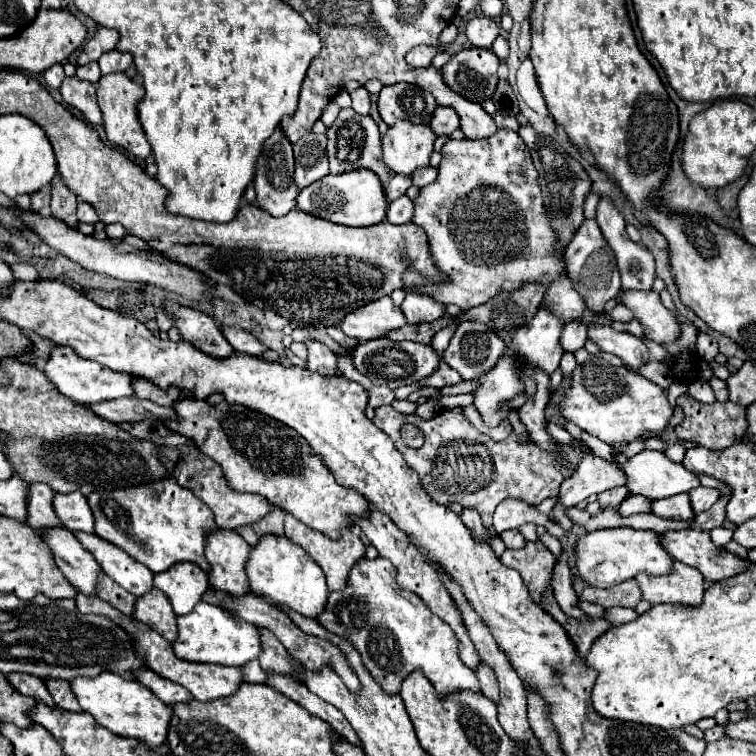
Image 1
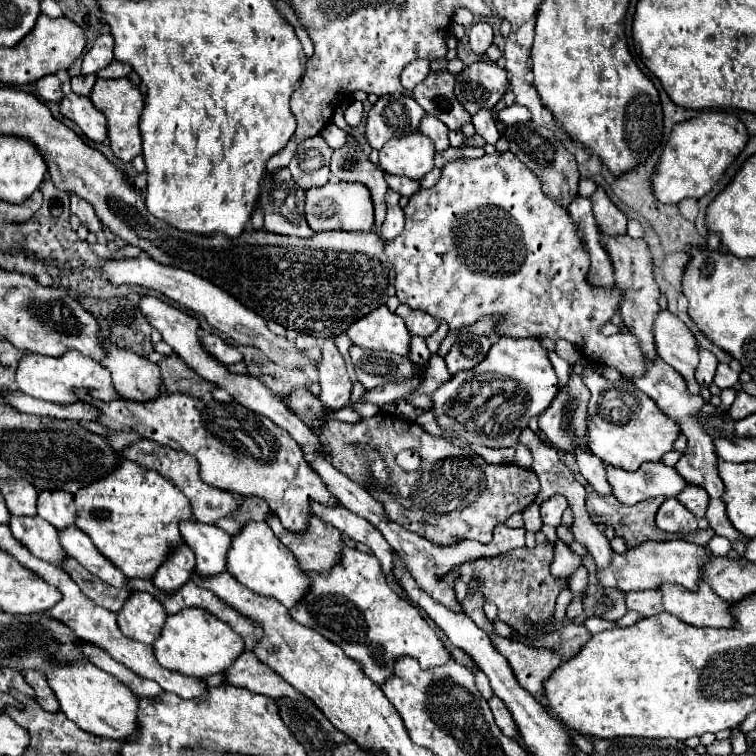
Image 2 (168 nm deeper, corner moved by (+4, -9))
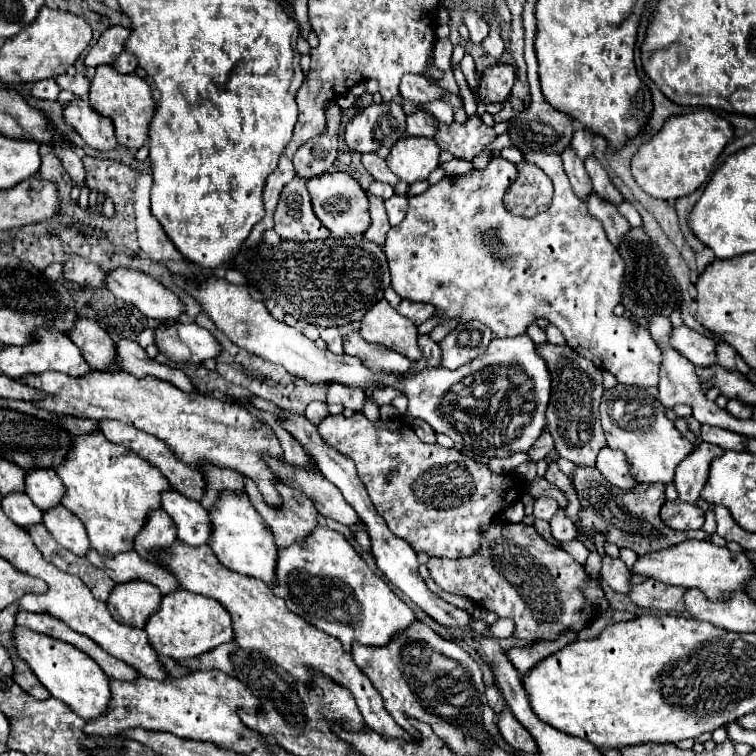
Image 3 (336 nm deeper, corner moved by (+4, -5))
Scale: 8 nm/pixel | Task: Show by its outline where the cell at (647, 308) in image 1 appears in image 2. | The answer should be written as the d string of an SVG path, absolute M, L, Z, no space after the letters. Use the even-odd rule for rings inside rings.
M658 311L654 321L656 353L672 365L684 379L690 393L700 395L700 385L694 379L698 365L698 345L692 331L670 311Z

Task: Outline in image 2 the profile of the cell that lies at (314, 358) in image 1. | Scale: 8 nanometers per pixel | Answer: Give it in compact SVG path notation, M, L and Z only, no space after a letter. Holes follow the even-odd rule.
M326 339L322 345L322 359L318 365L320 373L320 401L332 411L350 405L352 381L346 373L346 365L332 339Z

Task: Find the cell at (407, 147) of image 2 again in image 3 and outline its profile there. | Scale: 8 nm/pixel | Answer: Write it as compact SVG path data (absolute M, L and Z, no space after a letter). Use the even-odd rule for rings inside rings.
M404 137L396 141L386 161L400 181L412 185L428 179L428 175L438 167L438 157L440 147L434 139Z

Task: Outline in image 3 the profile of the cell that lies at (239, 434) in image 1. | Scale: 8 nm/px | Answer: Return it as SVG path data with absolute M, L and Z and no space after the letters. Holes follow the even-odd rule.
M90 371L86 377L66 377L64 373L40 373L22 381L38 389L44 399L34 403L40 409L60 415L74 415L84 419L116 419L146 431L164 441L174 455L190 467L200 467L200 461L210 461L218 467L230 467L250 477L270 505L280 505L274 487L274 473L262 461L264 453L282 457L282 447L274 431L252 417L244 407L230 401L212 399L202 393L182 393L174 385L156 377L132 377L124 371Z

